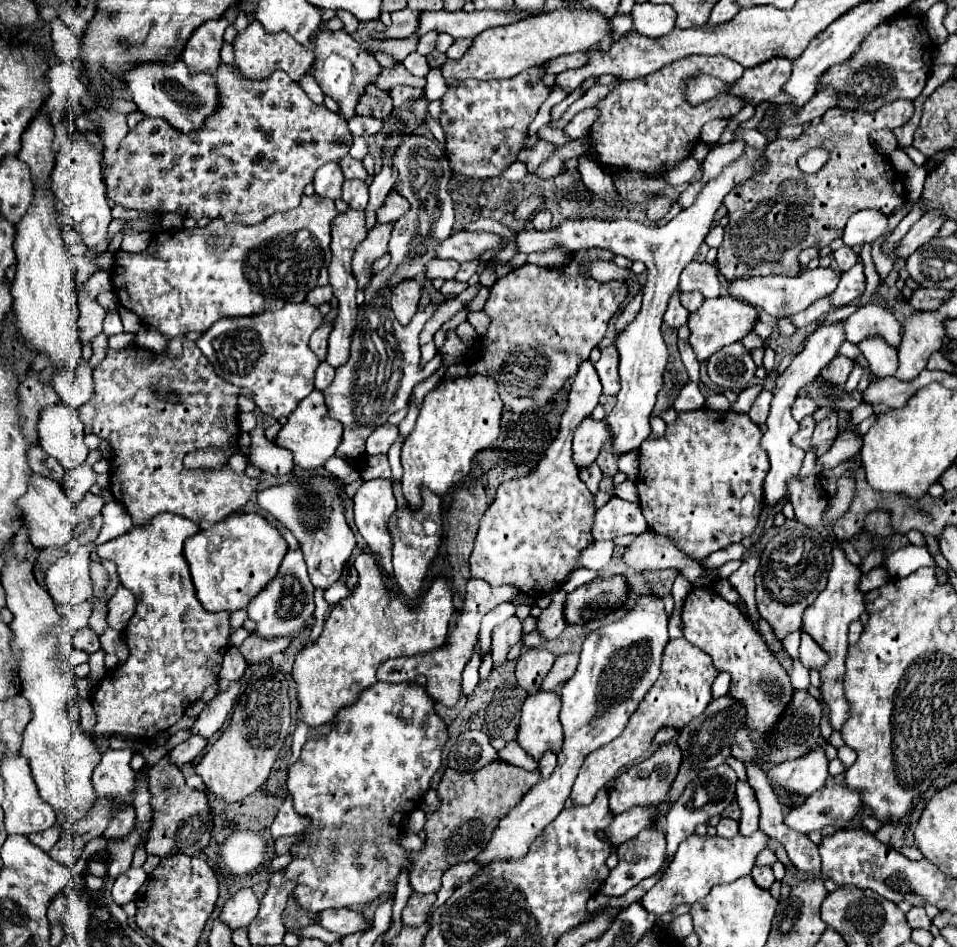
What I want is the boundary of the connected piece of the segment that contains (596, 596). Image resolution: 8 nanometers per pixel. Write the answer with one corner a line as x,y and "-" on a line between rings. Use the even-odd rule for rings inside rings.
625,575
597,577
595,581
575,589
567,595
565,617
571,625
589,623
617,613
629,599
629,585

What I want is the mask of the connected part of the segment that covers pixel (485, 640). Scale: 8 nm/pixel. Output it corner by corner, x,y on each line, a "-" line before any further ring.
507,601
499,604
483,617
479,631
482,659
484,659
491,646
493,628
513,616
515,609
516,606
511,601

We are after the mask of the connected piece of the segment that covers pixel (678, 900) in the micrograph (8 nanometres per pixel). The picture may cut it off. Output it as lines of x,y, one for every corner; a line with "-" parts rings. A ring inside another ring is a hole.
757,829
751,837
743,837
743,835
737,833
731,839
725,839
725,837
719,837
719,835
711,837
711,835
693,833
691,837
687,837
679,845
679,849
677,849
671,865
667,867
665,875
659,879
659,883
655,887
651,887
643,895
641,905
657,917
675,911
679,905
693,905
699,899
703,899
713,885
731,883
739,877
749,875
751,869
755,867
757,855
763,849
767,849
767,845
769,845
769,835
763,829

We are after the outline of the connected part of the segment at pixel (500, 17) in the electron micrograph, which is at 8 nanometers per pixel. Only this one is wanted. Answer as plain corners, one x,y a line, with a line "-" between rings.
423,11
419,15
419,23
415,29
415,37
423,37
427,31
437,31
437,33
449,33
455,39
461,37
477,37
481,31
489,29
489,27
499,27
499,25
509,25
517,19
523,19
527,15
535,15
535,13
523,13
523,11
511,11
511,13
503,13
503,11

